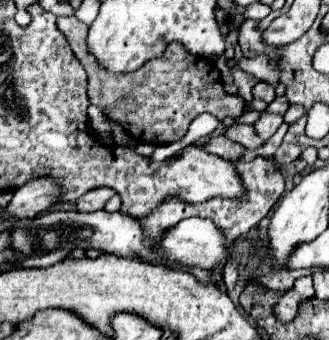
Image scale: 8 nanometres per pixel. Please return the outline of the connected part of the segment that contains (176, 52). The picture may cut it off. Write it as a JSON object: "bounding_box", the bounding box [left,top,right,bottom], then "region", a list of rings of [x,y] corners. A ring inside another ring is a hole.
{"bounding_box":[58,17,244,145],"region":[[[58,17],[58,29],[66,35],[74,55],[80,59],[88,73],[88,99],[92,105],[98,105],[110,119],[114,119],[126,133],[136,141],[152,145],[168,145],[180,141],[192,119],[200,113],[210,113],[214,117],[238,117],[244,113],[244,99],[240,95],[226,95],[218,67],[208,59],[194,57],[186,51],[184,45],[172,43],[166,47],[162,57],[146,61],[138,71],[112,77],[96,69],[96,61],[88,57],[86,51],[86,33],[88,25],[72,17]]]}

